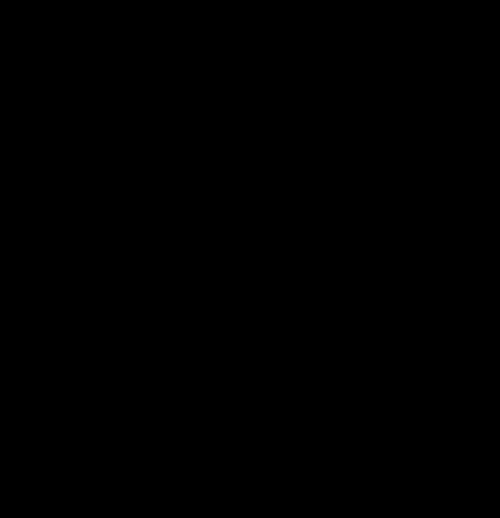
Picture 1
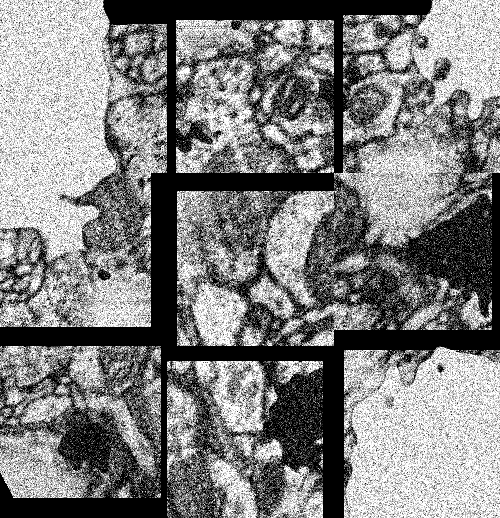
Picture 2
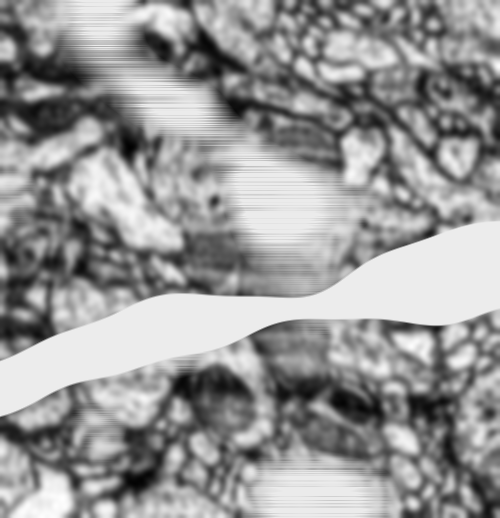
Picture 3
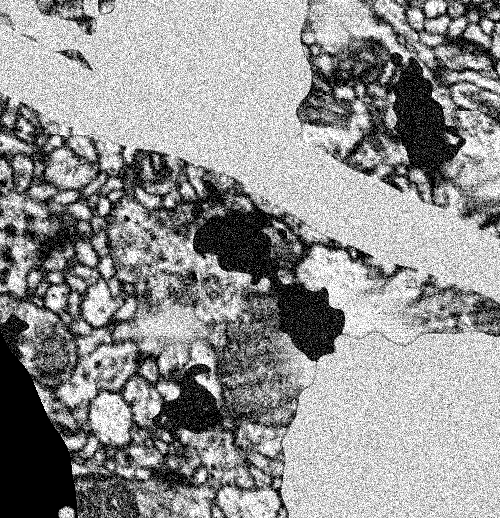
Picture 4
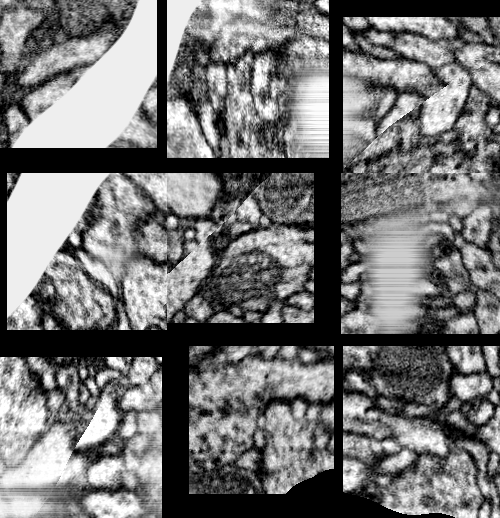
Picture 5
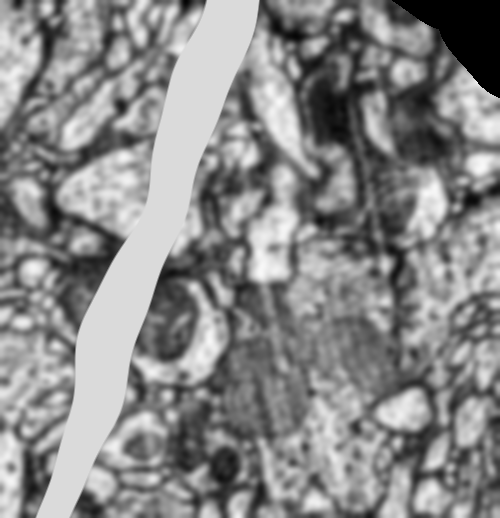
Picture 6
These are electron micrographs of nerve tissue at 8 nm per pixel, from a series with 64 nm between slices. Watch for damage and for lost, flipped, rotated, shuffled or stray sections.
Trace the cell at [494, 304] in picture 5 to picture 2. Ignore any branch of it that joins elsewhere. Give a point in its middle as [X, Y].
[324, 29]

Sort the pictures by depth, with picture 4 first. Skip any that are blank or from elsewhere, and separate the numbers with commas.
4, 2, 6, 3, 5

